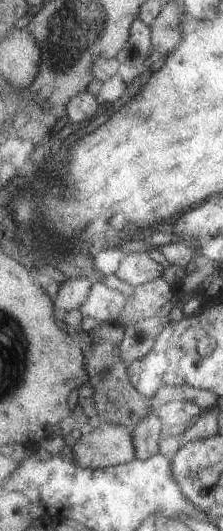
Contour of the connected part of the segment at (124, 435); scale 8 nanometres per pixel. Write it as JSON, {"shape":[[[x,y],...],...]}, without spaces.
{"shape":[[[102,421],[98,428],[82,435],[71,449],[67,449],[68,455],[78,466],[85,469],[103,469],[130,462],[137,458],[132,430],[130,427]]]}

